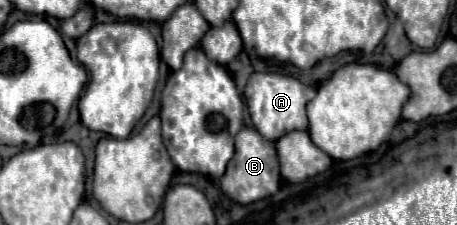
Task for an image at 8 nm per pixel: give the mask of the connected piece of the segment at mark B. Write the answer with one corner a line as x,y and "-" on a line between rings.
242,128
236,134
236,154
232,156
230,168
226,168
224,176
220,178
220,188
238,204
250,204
276,194
280,188
280,168
274,144
262,138
254,128

